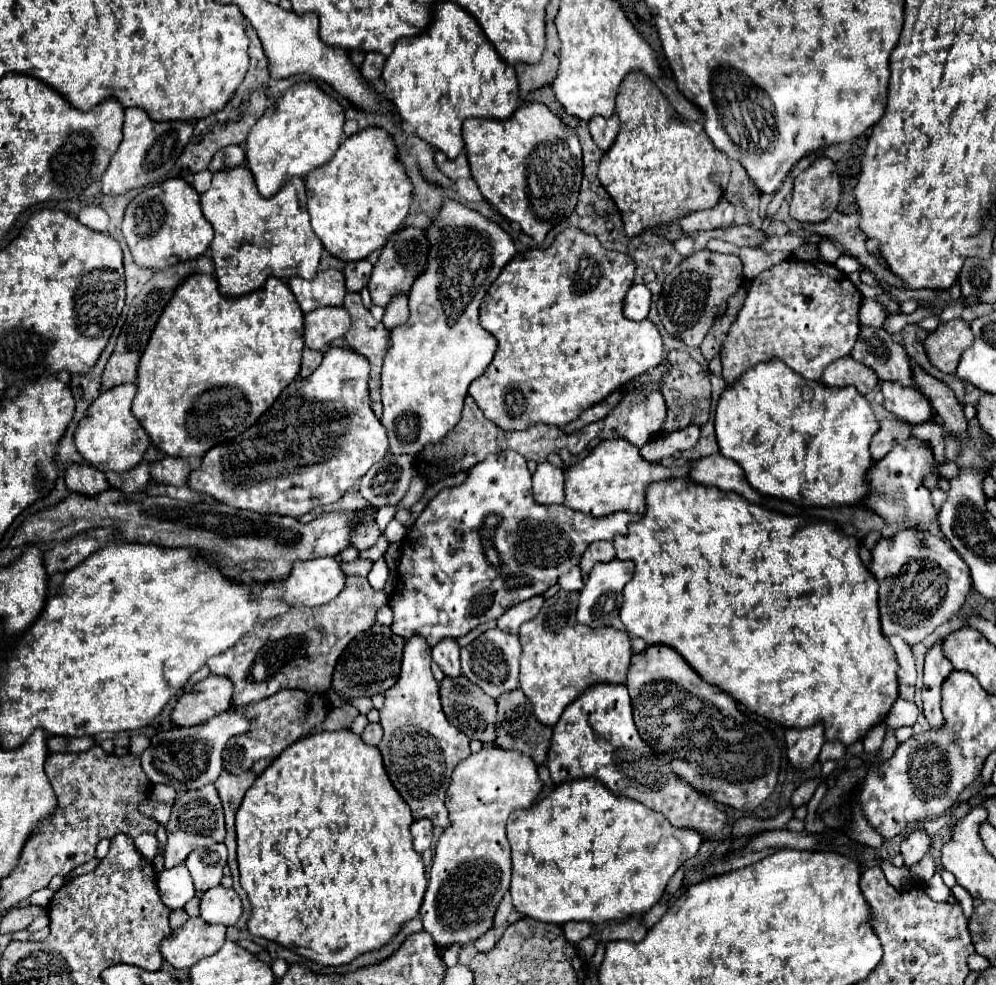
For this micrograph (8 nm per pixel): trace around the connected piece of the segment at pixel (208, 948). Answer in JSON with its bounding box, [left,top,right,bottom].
[161,918,227,968]

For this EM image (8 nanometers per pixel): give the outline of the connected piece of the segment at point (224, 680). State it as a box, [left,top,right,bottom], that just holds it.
[173,674,233,726]

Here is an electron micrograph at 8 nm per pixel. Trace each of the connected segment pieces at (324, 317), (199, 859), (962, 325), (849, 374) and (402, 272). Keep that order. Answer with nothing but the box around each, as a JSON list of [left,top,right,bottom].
[[305,306,349,350],[185,844,227,892],[925,318,973,374],[821,356,879,394],[367,228,427,306]]

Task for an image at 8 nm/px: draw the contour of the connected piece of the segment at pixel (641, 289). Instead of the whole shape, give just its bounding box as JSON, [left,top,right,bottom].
[625,286,651,320]

